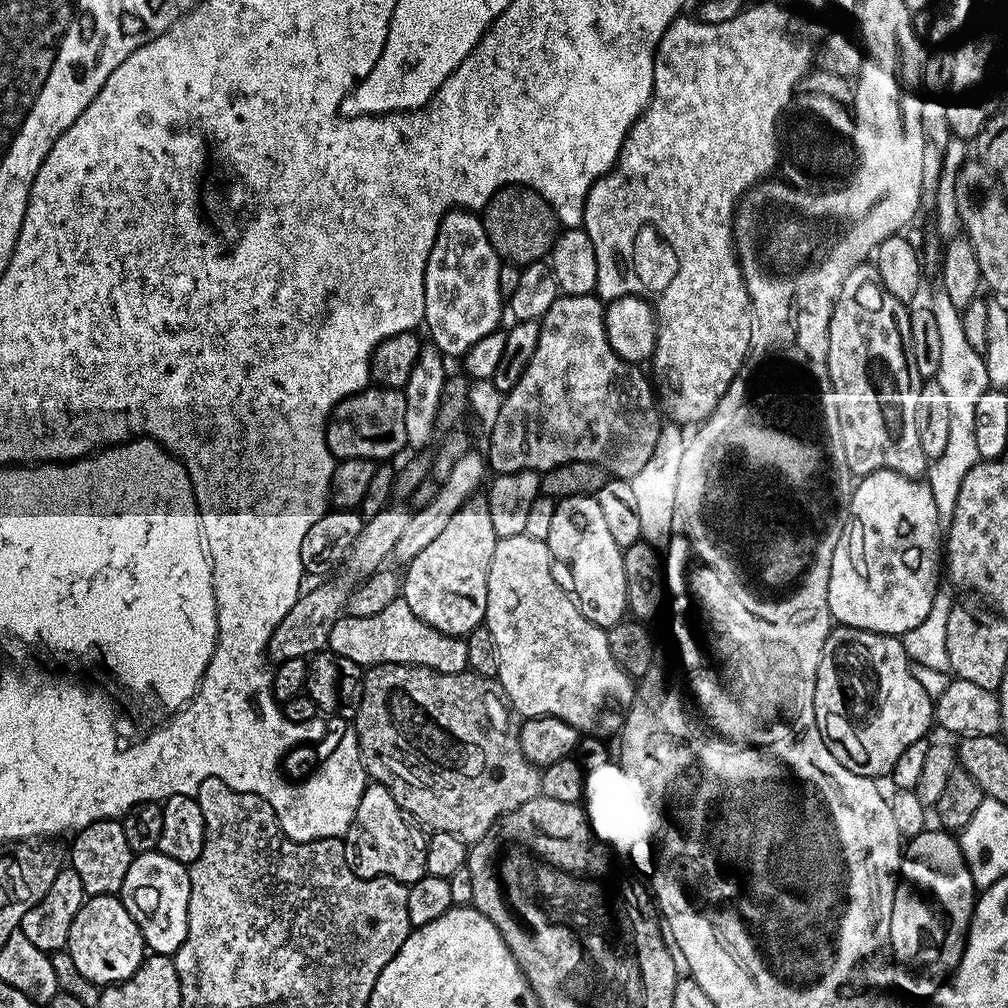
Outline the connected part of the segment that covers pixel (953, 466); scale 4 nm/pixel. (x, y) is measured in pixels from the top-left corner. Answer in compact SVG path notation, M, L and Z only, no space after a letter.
M938 284L933 288L930 307L934 318L937 319L942 349L941 365L938 374L934 378L942 387L946 399L949 400L951 420L945 453L942 454L941 458L929 463L926 470L926 483L934 497L934 506L938 511L940 522L947 524L953 518L962 480L980 460L975 445L973 410L978 399L988 390L990 385L983 355L970 346L970 342L966 339L966 334L963 333L961 311L954 306L954 302L951 301L944 287Z

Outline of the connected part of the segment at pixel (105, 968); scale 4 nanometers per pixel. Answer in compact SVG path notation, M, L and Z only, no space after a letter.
M116 894L88 896L85 899L74 918L74 926L70 926L70 938L66 951L70 954L70 958L74 958L78 970L82 970L82 974L86 974L86 978L90 978L95 984L101 986L118 984L120 981L130 978L134 974L134 970L138 970L138 966L146 958L146 945L140 928L134 922L134 918L130 918L123 900Z

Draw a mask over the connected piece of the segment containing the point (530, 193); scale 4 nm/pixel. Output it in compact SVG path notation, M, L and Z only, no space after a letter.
M508 184L500 188L490 198L482 210L482 219L486 238L501 261L523 266L543 261L549 255L562 231L562 225L556 218L556 212L532 188L523 184Z

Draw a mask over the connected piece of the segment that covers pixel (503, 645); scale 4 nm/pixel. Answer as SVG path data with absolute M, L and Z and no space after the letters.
M525 535L497 539L494 558L490 558L484 615L484 624L490 630L490 638L494 638L494 650L498 654L495 679L507 703L515 711L517 708L521 717L553 716L574 726L577 733L608 738L611 732L616 734L623 729L637 685L633 677L625 674L622 666L614 662L607 631L581 614L566 588L564 593L563 586L552 573L552 564L554 557L547 540Z

